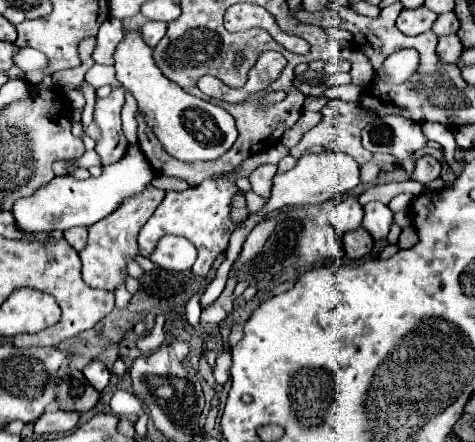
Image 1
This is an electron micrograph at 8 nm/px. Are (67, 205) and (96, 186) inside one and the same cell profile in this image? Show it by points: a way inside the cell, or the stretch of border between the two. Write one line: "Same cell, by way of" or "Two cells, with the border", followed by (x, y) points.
Same cell, by way of (82, 200)

